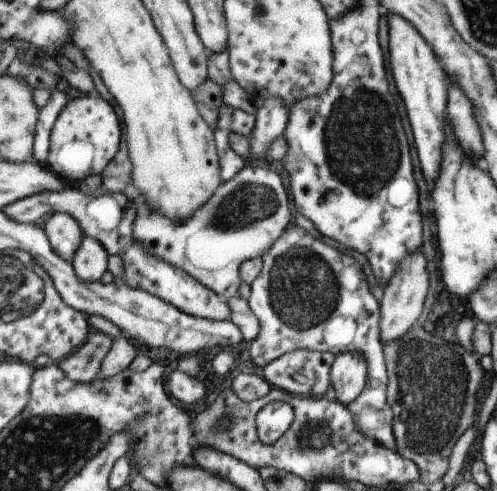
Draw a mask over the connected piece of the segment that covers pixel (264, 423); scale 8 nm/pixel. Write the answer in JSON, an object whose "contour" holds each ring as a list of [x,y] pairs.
{"contour":[[[275,401],[267,404],[257,415],[258,435],[265,446],[273,446],[294,421],[294,408],[287,402]]]}

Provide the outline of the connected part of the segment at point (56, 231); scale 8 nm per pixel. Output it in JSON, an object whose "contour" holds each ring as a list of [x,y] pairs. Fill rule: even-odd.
{"contour":[[[55,212],[49,216],[45,231],[55,252],[71,263],[85,235],[77,218],[67,212]]]}

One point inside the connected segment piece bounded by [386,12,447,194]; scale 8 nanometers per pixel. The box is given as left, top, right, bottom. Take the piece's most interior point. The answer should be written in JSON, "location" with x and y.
{"location":[418,78]}

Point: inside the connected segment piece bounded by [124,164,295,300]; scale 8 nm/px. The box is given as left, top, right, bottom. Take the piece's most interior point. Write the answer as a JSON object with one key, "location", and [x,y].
{"location":[246,216]}

